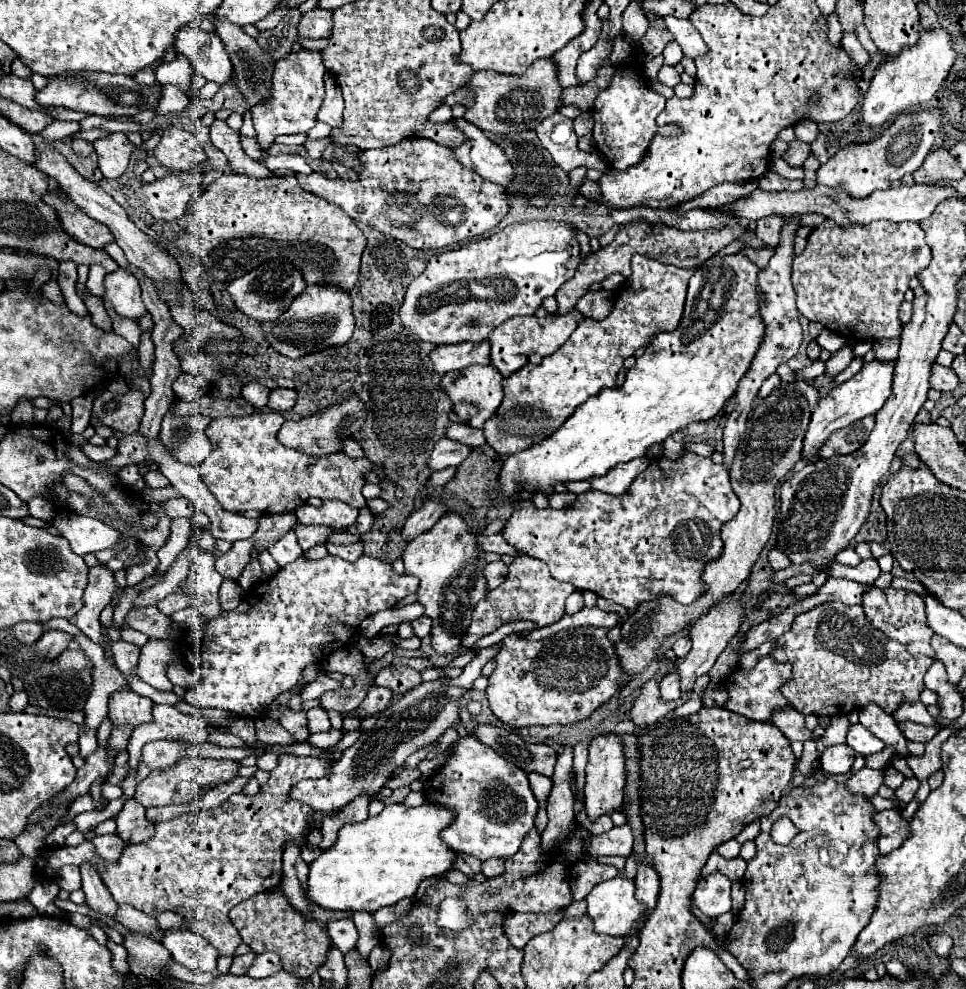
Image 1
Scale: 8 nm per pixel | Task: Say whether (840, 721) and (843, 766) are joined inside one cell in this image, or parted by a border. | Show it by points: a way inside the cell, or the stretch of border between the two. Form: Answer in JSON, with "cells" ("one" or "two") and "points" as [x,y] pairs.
{"cells":"two","points":[[820,754],[822,754],[827,748],[831,748],[831,746],[839,745],[846,742]]}

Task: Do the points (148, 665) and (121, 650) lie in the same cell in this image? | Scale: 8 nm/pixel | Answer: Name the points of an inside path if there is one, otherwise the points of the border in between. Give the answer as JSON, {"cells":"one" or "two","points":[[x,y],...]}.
{"cells":"two","points":[[141,648],[136,669],[138,677],[158,691],[173,692]]}

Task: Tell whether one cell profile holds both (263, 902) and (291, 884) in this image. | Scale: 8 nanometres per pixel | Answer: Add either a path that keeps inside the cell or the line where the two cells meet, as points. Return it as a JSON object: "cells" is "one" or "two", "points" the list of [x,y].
{"cells":"two","points":[[279,888],[286,898],[287,904],[290,904],[291,908],[295,909],[295,912],[300,913],[307,920],[323,921],[323,924],[326,925]]}

